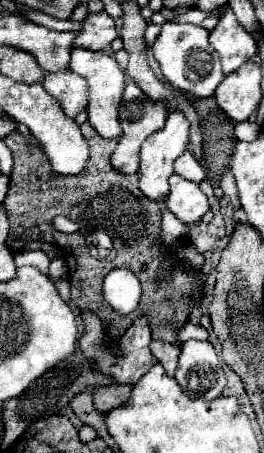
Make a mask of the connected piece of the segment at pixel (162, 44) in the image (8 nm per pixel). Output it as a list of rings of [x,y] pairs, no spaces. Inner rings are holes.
[[[166,21],[154,41],[154,55],[162,67],[166,79],[182,91],[190,91],[196,97],[212,97],[218,83],[224,79],[220,69],[220,57],[208,43],[208,31],[200,25],[186,25],[176,21]]]

